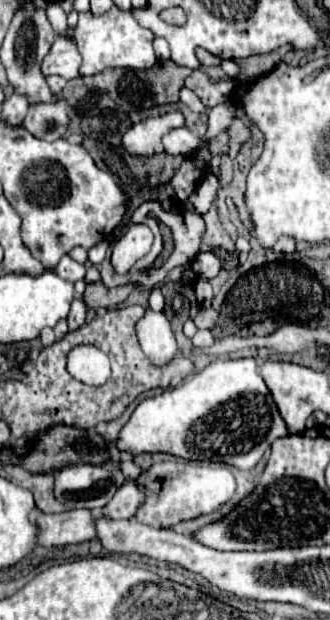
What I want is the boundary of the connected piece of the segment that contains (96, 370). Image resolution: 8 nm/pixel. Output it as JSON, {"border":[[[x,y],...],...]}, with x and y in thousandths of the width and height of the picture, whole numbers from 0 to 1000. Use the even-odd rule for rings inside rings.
{"border":[[[230,558],[206,568],[206,600],[273,623],[309,623],[333,610],[333,584],[291,558]]]}

